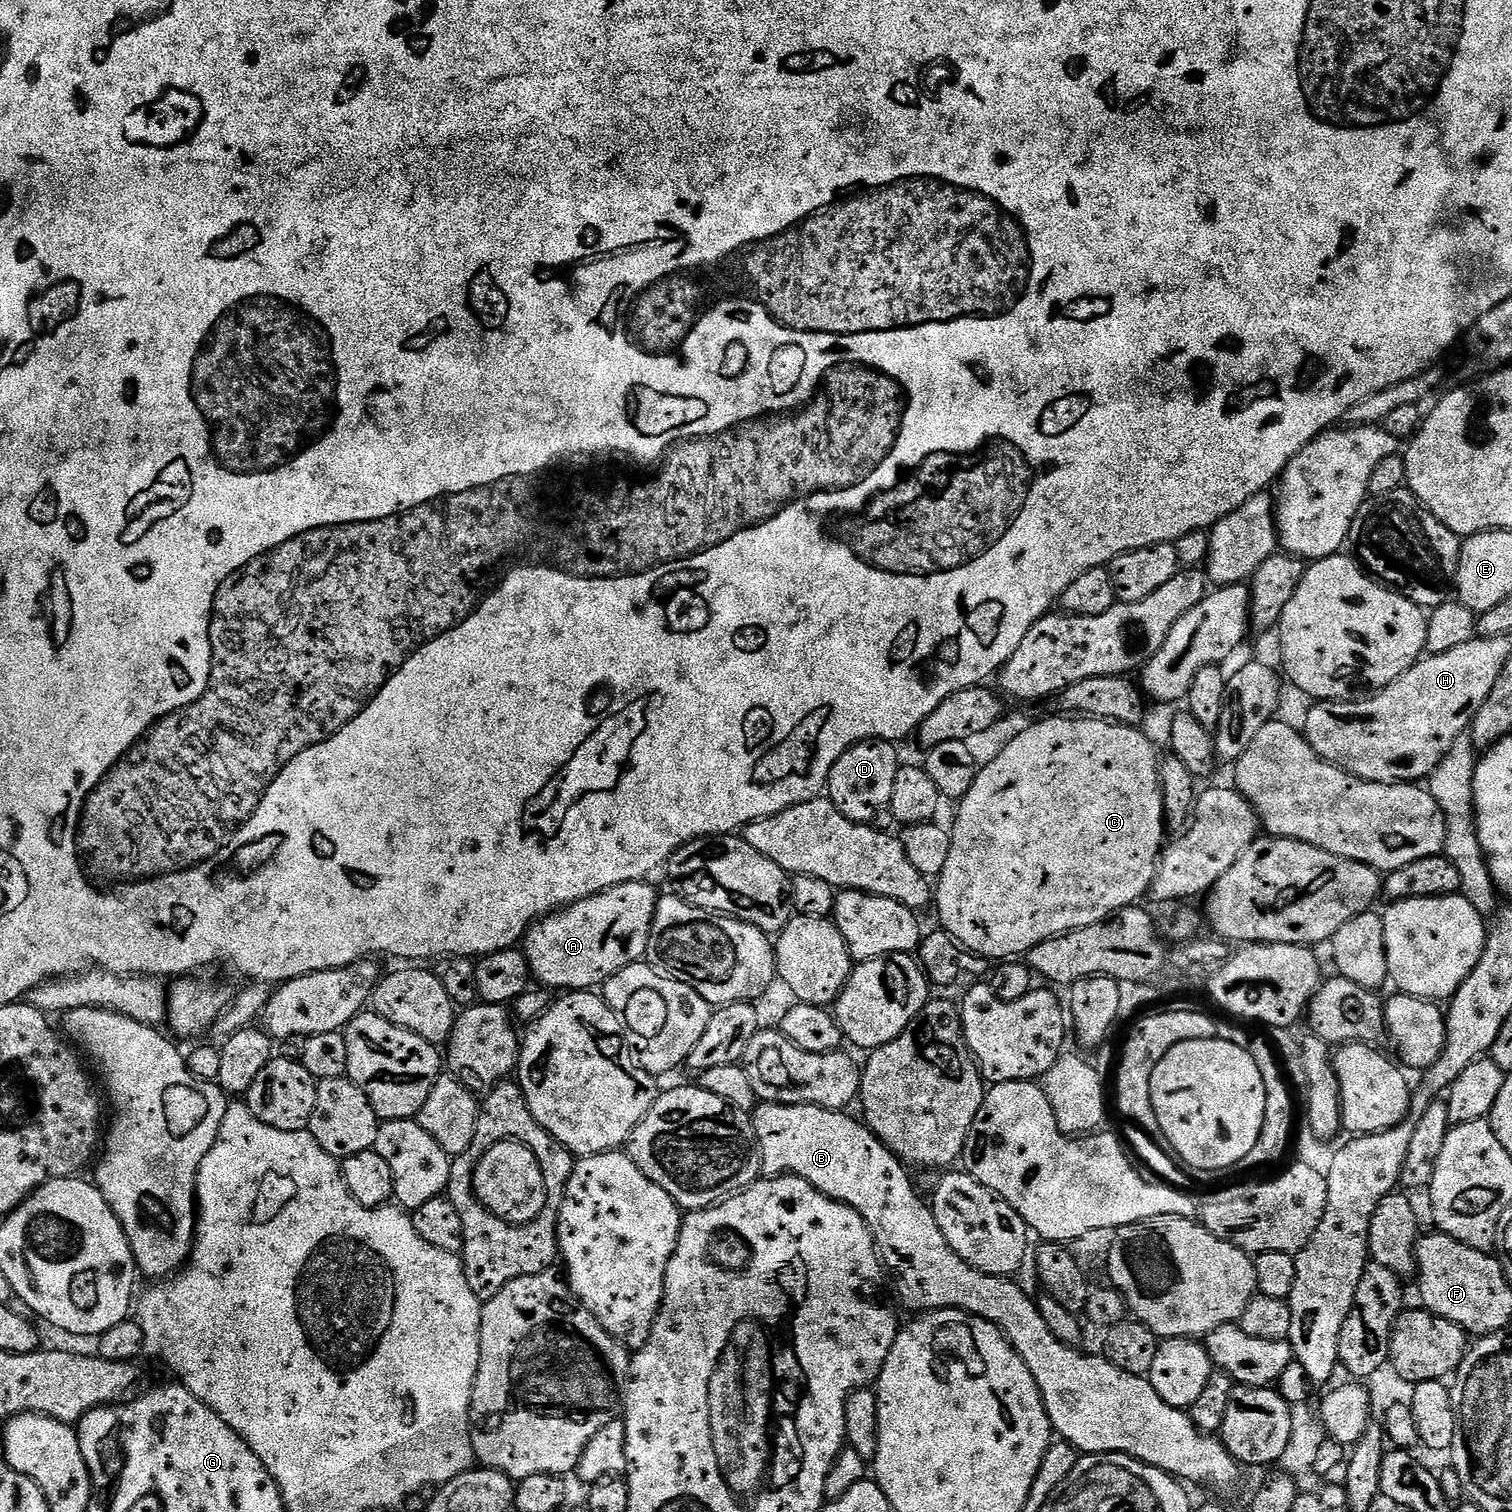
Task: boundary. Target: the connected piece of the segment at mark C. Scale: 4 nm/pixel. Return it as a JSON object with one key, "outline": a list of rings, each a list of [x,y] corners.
{"outline":[[[1059,714],[1060,716],[1052,716],[1049,720],[1040,720],[1037,724],[1032,724],[1029,728],[1024,728],[988,765],[981,767],[974,778],[974,786],[970,786],[970,790],[966,795],[958,801],[960,808],[956,812],[956,821],[950,824],[950,854],[946,858],[946,866],[942,866],[942,874],[934,884],[934,909],[940,915],[939,927],[948,935],[956,939],[957,944],[961,948],[972,953],[973,956],[983,956],[989,962],[1003,962],[1013,958],[1023,957],[1031,948],[1038,946],[1042,942],[1046,942],[1055,936],[1063,936],[1065,932],[1073,932],[1079,928],[1086,926],[1094,926],[1101,924],[1103,920],[1107,920],[1120,913],[1123,908],[1131,908],[1139,905],[1143,896],[1149,895],[1152,883],[1156,877],[1156,866],[1160,863],[1160,853],[1165,847],[1166,825],[1164,822],[1164,799],[1162,798],[1162,786],[1160,785],[1160,761],[1161,757],[1156,756],[1156,748],[1152,745],[1152,740],[1146,733],[1140,732],[1139,727],[1129,726],[1127,724],[1118,724],[1110,720],[1093,720],[1091,718],[1077,718],[1072,714]]]}

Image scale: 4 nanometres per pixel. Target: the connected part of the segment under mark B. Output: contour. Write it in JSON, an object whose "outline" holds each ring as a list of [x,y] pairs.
{"outline":[[[767,1102],[757,1103],[754,1111],[751,1113],[752,1125],[756,1131],[756,1146],[760,1149],[760,1163],[762,1172],[765,1177],[770,1176],[787,1176],[789,1174],[802,1178],[806,1182],[810,1182],[810,1186],[817,1188],[822,1194],[826,1194],[830,1199],[842,1202],[846,1206],[850,1206],[854,1210],[858,1210],[858,1214],[862,1214],[862,1218],[868,1224],[868,1229],[872,1232],[872,1237],[876,1243],[876,1251],[879,1252],[881,1261],[889,1273],[896,1272],[896,1276],[900,1281],[897,1282],[896,1288],[900,1291],[900,1296],[904,1299],[904,1304],[908,1308],[913,1308],[916,1314],[925,1312],[935,1312],[937,1308],[957,1308],[963,1312],[971,1312],[972,1315],[982,1318],[986,1322],[990,1322],[994,1327],[999,1328],[1008,1341],[1012,1343],[1013,1350],[1022,1358],[1022,1362],[1026,1362],[1026,1366],[1034,1374],[1034,1382],[1038,1382],[1038,1390],[1044,1399],[1046,1412],[1052,1423],[1052,1431],[1061,1441],[1067,1442],[1076,1447],[1076,1451],[1081,1454],[1099,1454],[1102,1452],[1120,1452],[1123,1456],[1132,1456],[1135,1460],[1141,1460],[1144,1464],[1154,1466],[1158,1470],[1168,1472],[1176,1477],[1181,1482],[1192,1484],[1205,1484],[1208,1488],[1228,1488],[1240,1476],[1242,1471],[1241,1465],[1228,1453],[1228,1447],[1224,1444],[1223,1439],[1217,1438],[1215,1435],[1209,1434],[1207,1431],[1201,1430],[1192,1420],[1191,1415],[1185,1409],[1175,1408],[1170,1406],[1160,1397],[1158,1390],[1154,1390],[1154,1386],[1143,1376],[1135,1376],[1134,1374],[1126,1374],[1122,1370],[1118,1370],[1118,1366],[1114,1366],[1110,1361],[1105,1360],[1103,1355],[1087,1356],[1084,1352],[1079,1352],[1079,1347],[1063,1344],[1058,1338],[1054,1338],[1054,1334],[1050,1330],[1050,1326],[1046,1326],[1046,1318],[1042,1318],[1040,1309],[1035,1299],[1031,1300],[1022,1289],[1015,1283],[1015,1279],[1006,1276],[986,1276],[979,1272],[976,1268],[971,1268],[962,1258],[958,1258],[958,1254],[954,1254],[954,1250],[946,1242],[946,1238],[942,1234],[942,1230],[938,1226],[938,1222],[934,1218],[929,1201],[924,1200],[916,1193],[916,1188],[912,1185],[912,1180],[908,1177],[909,1169],[904,1161],[900,1160],[884,1143],[878,1139],[875,1134],[868,1129],[868,1125],[856,1120],[852,1116],[847,1116],[849,1113],[844,1110],[834,1108],[823,1108],[817,1104],[769,1104]]]}

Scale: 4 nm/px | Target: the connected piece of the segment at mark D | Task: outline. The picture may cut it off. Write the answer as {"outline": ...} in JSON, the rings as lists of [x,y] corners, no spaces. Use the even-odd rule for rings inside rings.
{"outline":[[[863,740],[850,746],[850,750],[834,762],[826,796],[834,802],[834,806],[838,806],[838,810],[842,810],[842,814],[846,814],[846,818],[872,822],[880,811],[888,808],[894,794],[894,778],[898,778],[898,770],[902,767],[896,748],[897,745],[890,740]]]}

